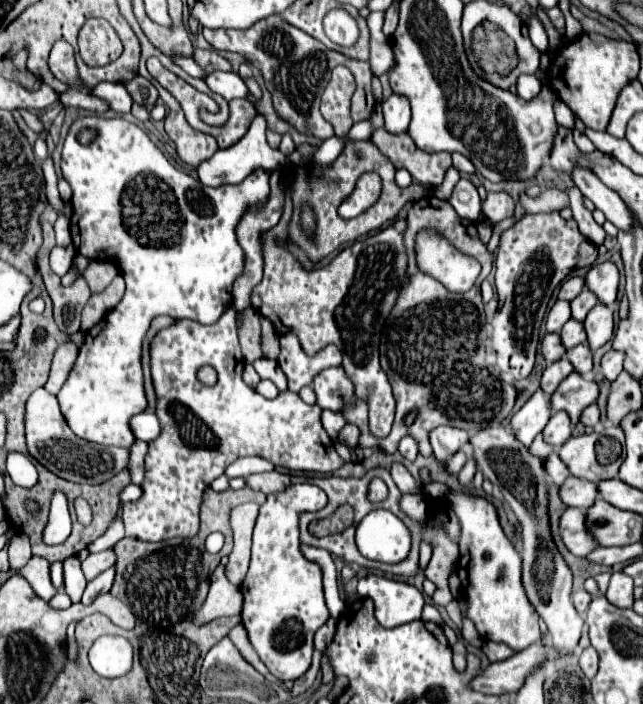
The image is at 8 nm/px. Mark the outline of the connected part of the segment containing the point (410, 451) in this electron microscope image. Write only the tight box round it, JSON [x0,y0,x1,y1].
[400,436,418,460]

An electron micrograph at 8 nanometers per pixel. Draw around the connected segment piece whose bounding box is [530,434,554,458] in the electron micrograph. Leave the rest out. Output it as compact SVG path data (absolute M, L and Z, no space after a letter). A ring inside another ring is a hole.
M538 434L538 438L532 442L532 446L530 446L530 450L532 450L532 454L536 454L536 456L542 456L542 458L546 458L550 452L554 452L554 446L550 444L548 446L548 442L544 440L544 436L542 434Z

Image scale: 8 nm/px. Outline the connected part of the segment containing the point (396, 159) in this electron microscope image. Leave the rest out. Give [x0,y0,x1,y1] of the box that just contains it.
[372,128,452,186]

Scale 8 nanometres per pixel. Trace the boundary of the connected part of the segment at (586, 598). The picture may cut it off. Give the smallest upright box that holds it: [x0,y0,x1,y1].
[574,590,592,614]

